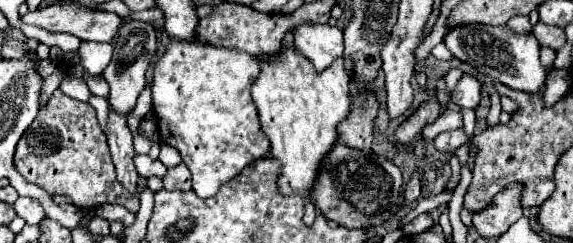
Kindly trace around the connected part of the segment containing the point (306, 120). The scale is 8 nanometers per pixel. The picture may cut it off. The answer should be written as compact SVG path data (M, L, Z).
M284 48L276 54L272 64L264 64L260 76L252 84L252 100L256 102L262 130L270 140L270 156L282 164L276 178L278 192L284 196L300 196L304 200L302 220L310 227L320 214L312 204L312 190L326 152L332 152L338 142L336 128L352 110L350 76L344 70L344 62L334 60L328 70L318 74L296 48Z

